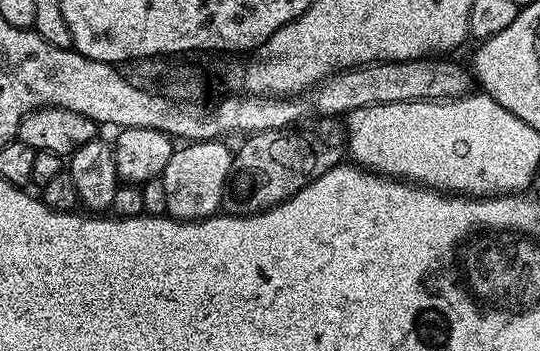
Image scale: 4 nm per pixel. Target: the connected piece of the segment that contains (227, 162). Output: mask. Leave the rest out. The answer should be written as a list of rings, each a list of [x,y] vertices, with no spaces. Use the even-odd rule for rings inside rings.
[[[221,139],[195,140],[175,147],[172,158],[168,158],[168,166],[164,166],[160,177],[168,197],[166,211],[173,219],[183,222],[207,220],[222,208],[222,195],[234,161],[234,152],[222,144],[225,143]]]

